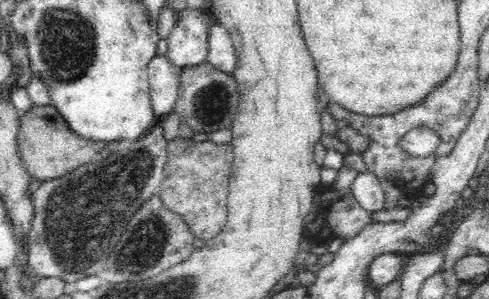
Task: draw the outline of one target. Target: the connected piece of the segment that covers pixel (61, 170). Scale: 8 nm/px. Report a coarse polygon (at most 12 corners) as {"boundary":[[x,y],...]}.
{"boundary":[[51,104],[22,114],[17,152],[42,182],[88,162],[107,142],[72,133]]}

